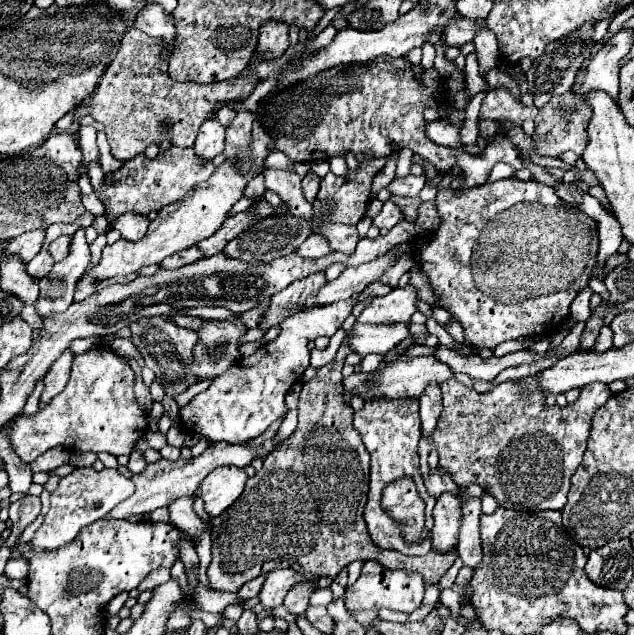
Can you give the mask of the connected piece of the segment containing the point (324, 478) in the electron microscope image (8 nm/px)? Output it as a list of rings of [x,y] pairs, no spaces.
[[[342,344],[338,348],[336,358],[328,366],[318,368],[316,378],[302,386],[298,402],[298,428],[294,430],[294,434],[284,440],[282,446],[272,450],[270,456],[266,456],[262,470],[246,482],[242,496],[228,510],[224,510],[224,514],[212,518],[212,562],[206,570],[212,590],[238,592],[246,582],[260,576],[260,572],[268,574],[276,568],[292,566],[296,562],[304,568],[304,572],[310,572],[316,578],[334,578],[346,564],[354,560],[378,560],[380,564],[392,570],[402,568],[420,572],[424,576],[424,584],[436,584],[457,558],[457,552],[440,554],[433,550],[424,558],[404,558],[394,550],[378,548],[370,540],[364,522],[364,506],[368,500],[370,482],[370,454],[352,424],[354,410],[344,400],[342,368],[346,354],[348,344]]]

